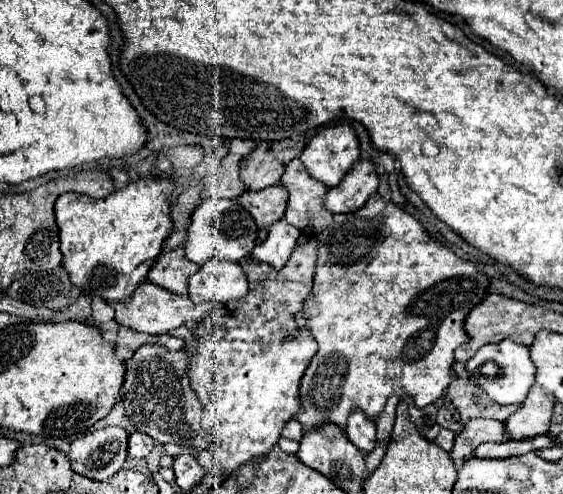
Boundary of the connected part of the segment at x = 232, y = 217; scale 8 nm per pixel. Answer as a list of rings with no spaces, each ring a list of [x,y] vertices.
[[[206,199],[202,201],[194,215],[192,223],[188,227],[188,239],[184,243],[186,259],[190,259],[196,265],[204,265],[208,259],[226,259],[232,263],[240,263],[244,257],[248,257],[256,245],[258,237],[258,225],[252,219],[252,215],[246,213],[246,209],[234,201],[234,199]]]

